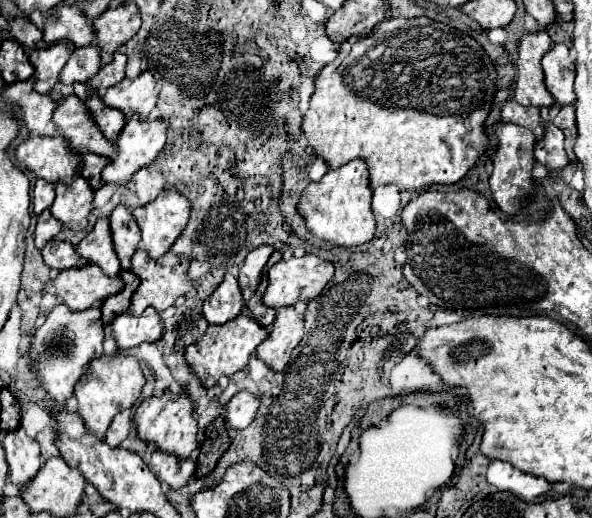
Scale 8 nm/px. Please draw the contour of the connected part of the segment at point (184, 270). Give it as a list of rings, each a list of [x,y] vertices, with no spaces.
[[[138,250],[132,256],[132,270],[140,278],[140,286],[134,292],[134,296],[132,296],[130,314],[138,314],[140,316],[148,306],[154,306],[158,312],[174,306],[174,302],[180,296],[186,296],[194,288],[194,280],[188,276],[188,266],[190,266],[190,258],[178,256],[174,252],[168,252],[168,254],[164,254],[164,256],[154,260],[144,250]]]

